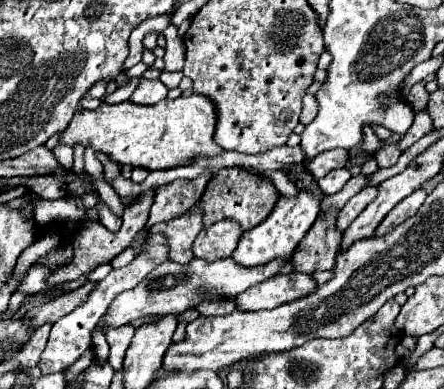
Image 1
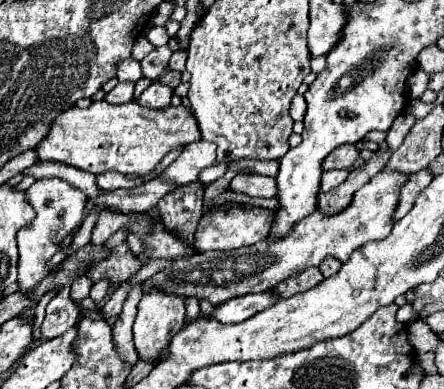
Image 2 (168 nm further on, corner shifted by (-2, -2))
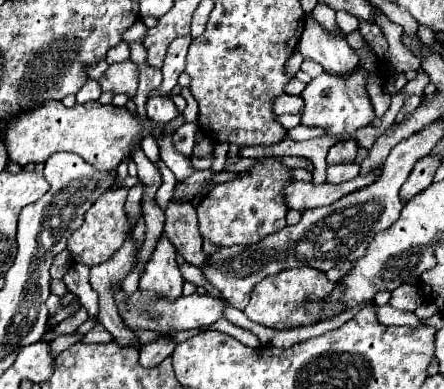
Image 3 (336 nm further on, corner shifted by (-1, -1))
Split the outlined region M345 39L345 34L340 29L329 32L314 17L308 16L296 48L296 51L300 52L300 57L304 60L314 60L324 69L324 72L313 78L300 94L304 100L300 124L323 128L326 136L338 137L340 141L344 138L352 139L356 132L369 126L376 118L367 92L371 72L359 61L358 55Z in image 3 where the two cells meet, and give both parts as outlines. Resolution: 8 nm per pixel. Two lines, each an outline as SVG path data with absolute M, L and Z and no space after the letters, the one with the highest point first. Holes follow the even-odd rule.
M308 16L296 51L300 52L300 57L304 60L319 63L324 71L338 75L348 74L348 71L356 68L359 58L345 39L345 34L340 29L329 32L314 17Z
M360 61L353 71L348 71L348 74L322 72L313 78L300 94L304 100L300 124L323 128L326 136L338 137L340 141L344 138L352 139L356 132L369 126L376 118L369 92L367 92L369 78L371 78L371 72Z

